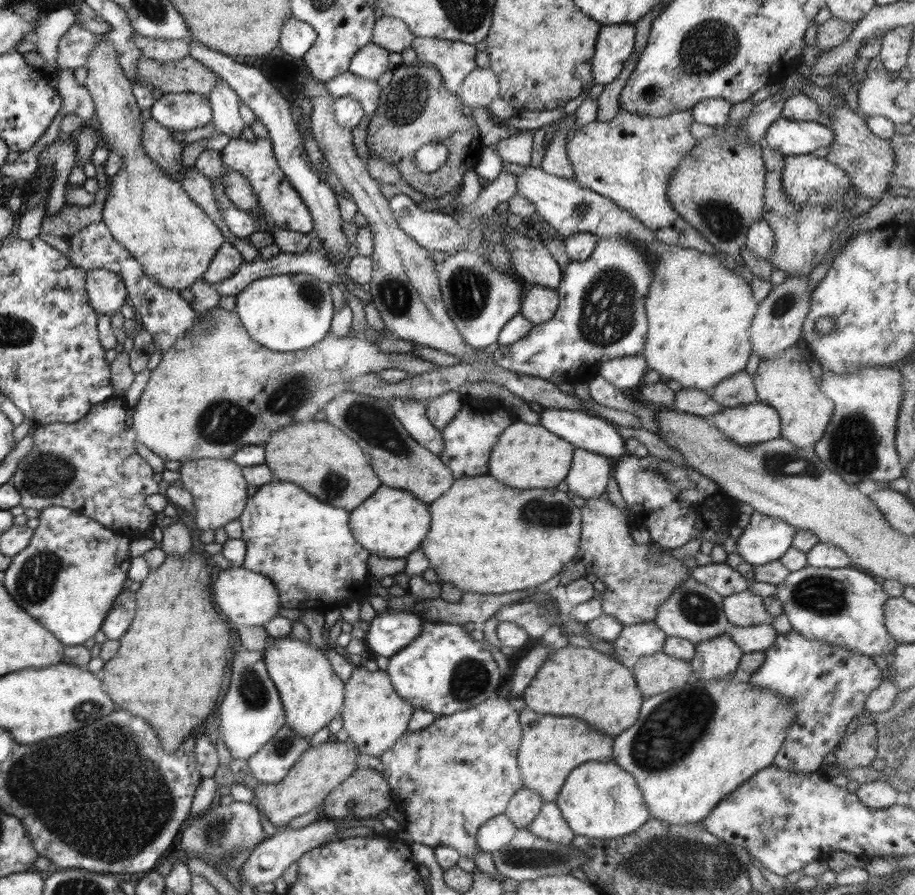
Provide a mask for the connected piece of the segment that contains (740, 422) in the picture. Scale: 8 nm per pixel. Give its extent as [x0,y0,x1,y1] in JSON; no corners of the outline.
[709,400,781,446]

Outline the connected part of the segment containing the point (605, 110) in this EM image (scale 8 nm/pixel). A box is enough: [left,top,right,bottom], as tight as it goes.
[596,52,639,122]

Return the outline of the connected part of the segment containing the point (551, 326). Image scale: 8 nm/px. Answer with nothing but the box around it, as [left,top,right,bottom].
[493,236,654,385]

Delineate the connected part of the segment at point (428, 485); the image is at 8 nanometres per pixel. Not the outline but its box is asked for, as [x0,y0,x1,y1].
[323,390,455,504]

